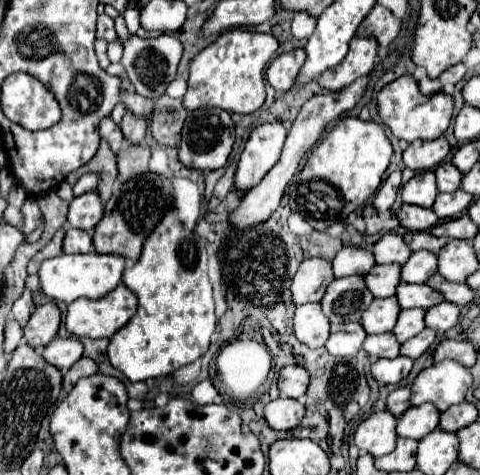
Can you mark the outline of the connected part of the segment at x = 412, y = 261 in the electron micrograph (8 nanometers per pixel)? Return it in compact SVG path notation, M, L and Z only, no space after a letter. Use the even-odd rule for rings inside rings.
M416 252L402 264L402 282L424 284L432 274L436 274L438 258L432 252Z

